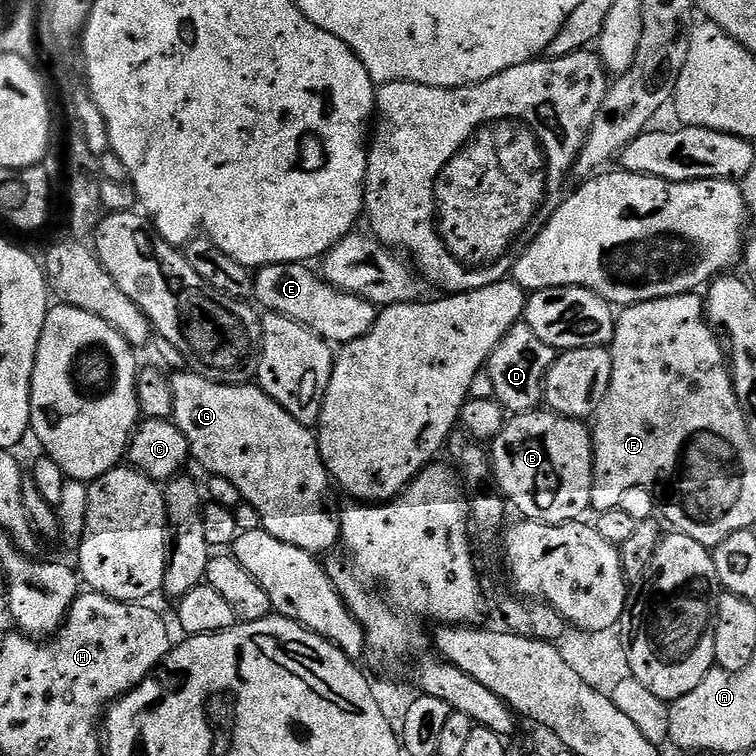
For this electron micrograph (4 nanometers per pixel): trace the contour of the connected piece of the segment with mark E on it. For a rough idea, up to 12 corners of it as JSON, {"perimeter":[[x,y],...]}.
{"perimeter":[[307,263],[268,264],[255,303],[333,346],[367,334],[377,305]]}

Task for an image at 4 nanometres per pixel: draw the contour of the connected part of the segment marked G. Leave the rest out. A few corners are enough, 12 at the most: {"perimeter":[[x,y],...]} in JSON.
{"perimeter":[[171,377],[172,420],[260,527],[340,542],[320,441],[258,386]]}

